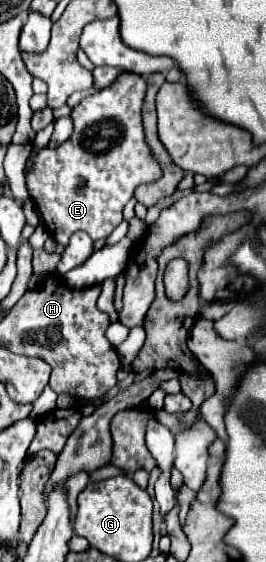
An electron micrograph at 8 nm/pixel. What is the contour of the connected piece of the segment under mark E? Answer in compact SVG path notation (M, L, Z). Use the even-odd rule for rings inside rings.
M121 73L107 89L85 97L79 105L71 109L73 133L71 137L51 149L45 147L37 153L33 161L33 171L27 175L29 195L39 211L39 217L49 231L49 235L59 243L67 245L75 231L85 231L93 241L105 239L123 221L123 207L133 197L133 191L141 183L151 183L161 177L161 169L151 157L151 151L143 137L141 125L141 105L145 97L145 79L135 73Z

